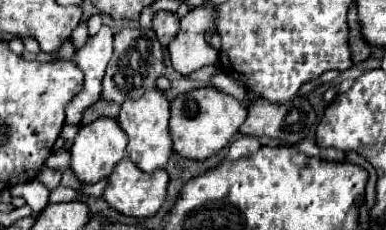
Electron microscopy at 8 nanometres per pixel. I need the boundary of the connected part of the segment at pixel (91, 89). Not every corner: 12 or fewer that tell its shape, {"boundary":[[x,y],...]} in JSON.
{"boundary":[[102,26],[72,58],[84,70],[84,90],[68,106],[66,124],[102,94],[114,54],[114,32]]}

